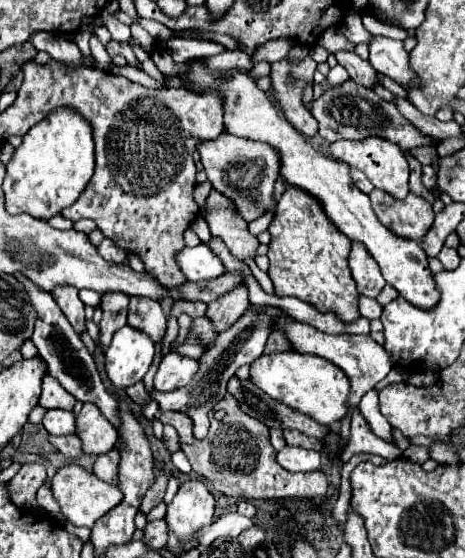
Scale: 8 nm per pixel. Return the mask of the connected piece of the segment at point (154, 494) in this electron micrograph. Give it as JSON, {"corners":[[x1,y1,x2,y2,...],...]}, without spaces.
{"corners":[[159,475,159,477,155,479,155,483,147,489,145,497,141,499,139,511,141,511,143,515,147,515,155,505,159,505,161,499,163,499,163,495,165,495,165,489,167,489,167,477,165,477,165,475]]}

